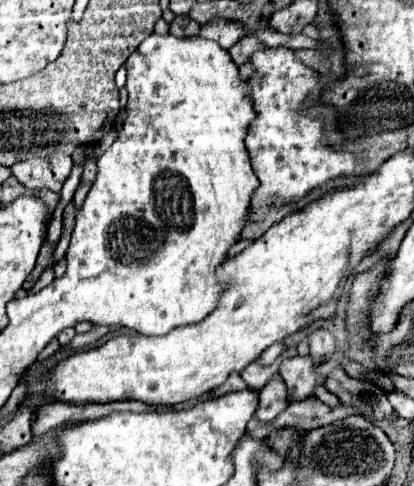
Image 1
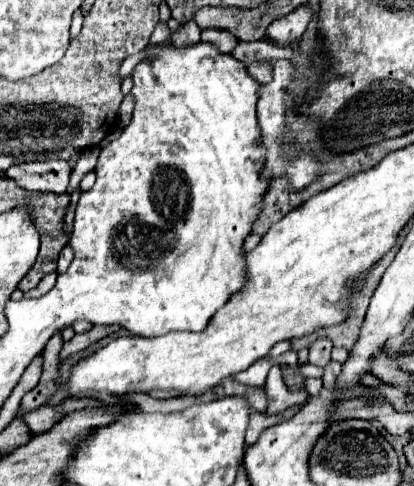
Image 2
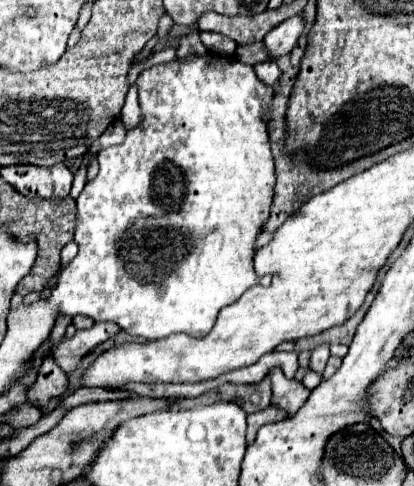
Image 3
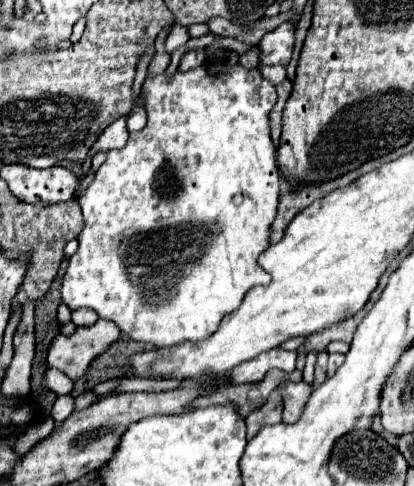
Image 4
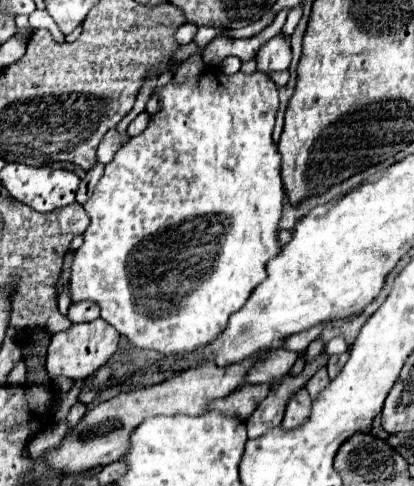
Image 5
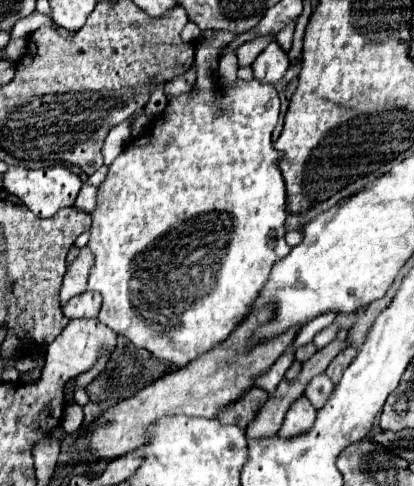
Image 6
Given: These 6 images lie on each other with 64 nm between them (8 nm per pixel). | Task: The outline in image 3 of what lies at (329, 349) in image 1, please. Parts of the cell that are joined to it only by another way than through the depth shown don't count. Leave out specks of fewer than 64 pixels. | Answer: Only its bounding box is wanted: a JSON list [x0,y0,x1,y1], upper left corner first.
[310,344,330,374]

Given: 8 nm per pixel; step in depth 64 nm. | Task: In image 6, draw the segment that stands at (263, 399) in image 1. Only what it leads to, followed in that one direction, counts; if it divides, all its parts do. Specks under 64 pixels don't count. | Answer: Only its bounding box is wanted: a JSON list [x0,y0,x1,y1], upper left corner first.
[280,396,316,438]

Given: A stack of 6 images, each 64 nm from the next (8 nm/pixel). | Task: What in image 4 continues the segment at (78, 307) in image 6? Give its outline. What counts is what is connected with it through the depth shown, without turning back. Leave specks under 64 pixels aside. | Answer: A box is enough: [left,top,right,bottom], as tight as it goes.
[72,308,98,326]

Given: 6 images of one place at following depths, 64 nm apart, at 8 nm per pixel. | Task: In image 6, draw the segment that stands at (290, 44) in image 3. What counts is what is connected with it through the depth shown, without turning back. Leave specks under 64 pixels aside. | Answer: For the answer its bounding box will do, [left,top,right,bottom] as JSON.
[252,40,290,84]

